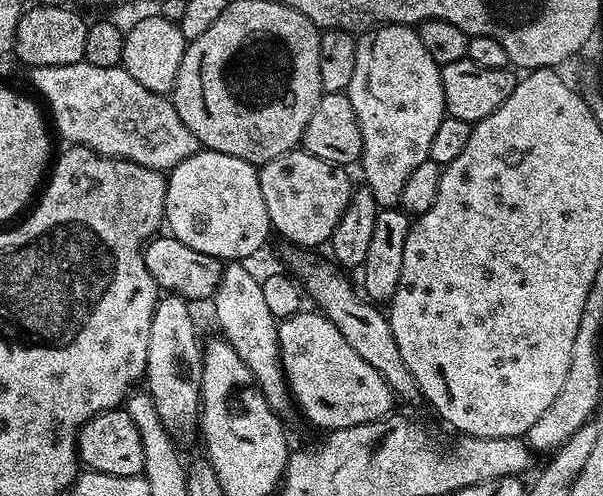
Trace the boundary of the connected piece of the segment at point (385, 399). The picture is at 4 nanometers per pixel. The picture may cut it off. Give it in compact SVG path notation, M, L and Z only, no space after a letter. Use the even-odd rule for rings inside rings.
M302 309L297 315L279 320L276 328L280 363L284 367L284 380L288 382L288 389L292 392L295 406L297 408L300 406L301 413L314 426L324 427L325 432L385 418L393 410L392 403L394 404L394 396L386 381L382 381L382 377L378 377L378 371L366 365L366 361L362 361L362 357L358 357L358 353L350 349L346 337L338 333L336 326L325 315L321 315L316 309L308 310Z

